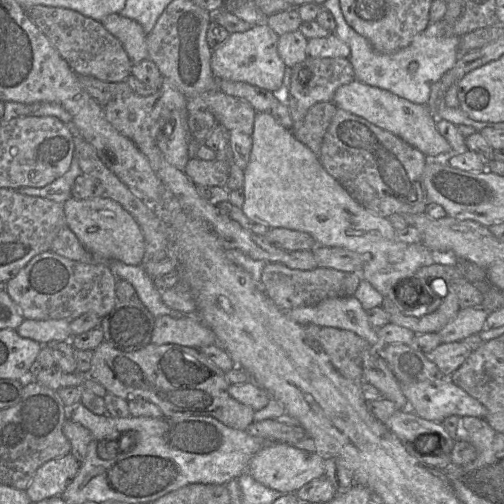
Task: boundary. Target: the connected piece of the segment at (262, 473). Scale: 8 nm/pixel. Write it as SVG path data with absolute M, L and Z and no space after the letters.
M272 443L262 448L249 461L247 473L262 485L285 494L294 494L302 486L324 476L325 460L317 453L307 453L286 443Z

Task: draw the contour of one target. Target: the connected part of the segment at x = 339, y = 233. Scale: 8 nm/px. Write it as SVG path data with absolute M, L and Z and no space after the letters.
M257 112L254 119L252 149L244 169L244 214L253 221L270 228L288 228L310 234L317 245L342 247L363 256L365 264L361 278L367 280L383 297L401 278L412 276L420 267L440 261L445 253L433 253L422 243L405 243L395 239L396 229L387 217L379 216L358 203L347 190L332 177L310 148L300 142L292 131L280 125L270 112Z

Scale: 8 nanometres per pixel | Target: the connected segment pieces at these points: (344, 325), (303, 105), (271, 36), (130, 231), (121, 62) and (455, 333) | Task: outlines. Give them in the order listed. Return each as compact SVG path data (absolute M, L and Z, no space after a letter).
M354 295L329 298L312 306L298 307L285 312L301 325L316 324L352 331L367 340L373 348L381 351L381 354L385 347L377 330L369 323L367 311Z
M308 56L301 63L290 69L291 82L289 98L286 104L290 110L295 128L301 126L310 107L318 102L332 102L339 87L356 79L353 66L348 58L315 58Z
M254 25L245 32L229 35L227 40L212 49L210 65L216 79L245 82L271 92L279 90L283 84L286 65L278 53L279 36L269 25Z
M107 197L70 198L63 203L67 227L89 251L105 260L119 260L128 265L142 263L145 240L134 217L118 202Z
M35 5L25 9L31 21L48 38L60 56L77 75L118 83L131 74L131 62L119 40L101 22L61 7Z
M481 306L460 309L455 318L438 332L441 343L458 342L478 334L483 330L488 314Z

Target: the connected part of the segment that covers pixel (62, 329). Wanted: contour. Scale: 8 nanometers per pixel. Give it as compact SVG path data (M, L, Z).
M24 319L15 329L19 336L34 340L41 345L51 341L70 341L72 338L68 319L31 320Z

